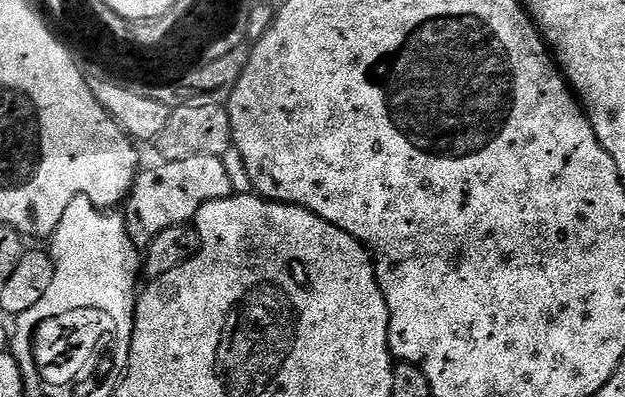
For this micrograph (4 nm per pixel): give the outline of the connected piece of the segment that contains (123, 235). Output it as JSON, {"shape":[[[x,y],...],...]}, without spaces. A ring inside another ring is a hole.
{"shape":[[[85,196],[73,198],[64,208],[64,216],[56,228],[53,238],[48,242],[48,253],[54,261],[54,275],[52,284],[48,284],[48,292],[28,312],[17,315],[16,321],[24,324],[24,332],[17,335],[16,342],[26,342],[30,338],[30,328],[36,328],[38,318],[46,318],[49,314],[58,314],[62,310],[70,310],[70,306],[95,306],[109,310],[116,320],[115,328],[119,333],[121,341],[120,351],[126,352],[130,349],[132,332],[134,331],[134,303],[136,291],[139,289],[140,281],[140,250],[132,244],[125,228],[125,219],[108,218],[107,211],[99,210],[92,204],[92,200]]]}

